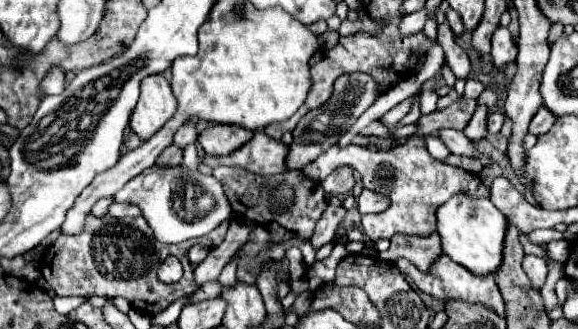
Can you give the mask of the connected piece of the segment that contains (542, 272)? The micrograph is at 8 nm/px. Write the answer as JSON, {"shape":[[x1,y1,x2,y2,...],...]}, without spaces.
{"shape":[[524,255,524,261,522,261,522,269,524,273,528,275,528,279,532,281,532,287,534,289,542,289,544,281,546,281,546,275,548,275,548,265,542,257,534,257,534,255]]}

